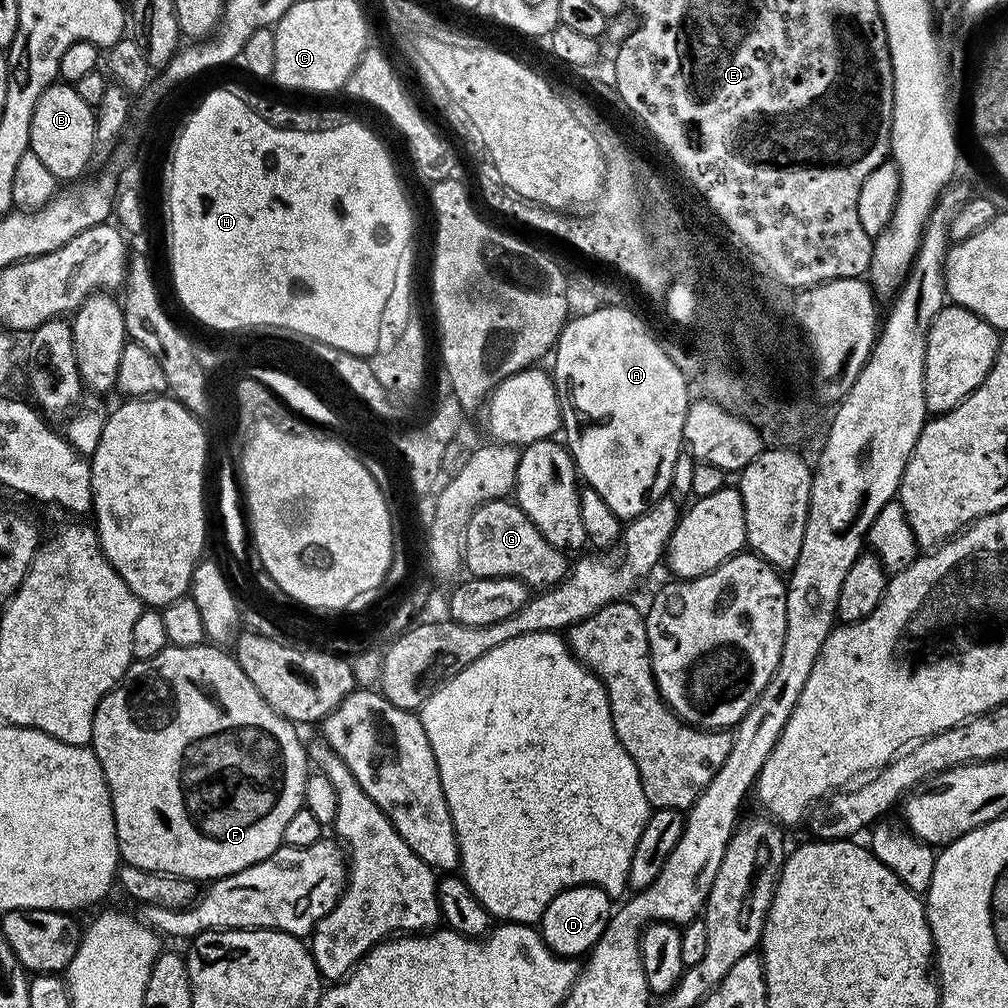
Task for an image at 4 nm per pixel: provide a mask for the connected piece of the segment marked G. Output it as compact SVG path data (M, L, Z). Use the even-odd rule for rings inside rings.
M511 499L488 500L470 518L462 545L464 549L463 567L467 575L505 576L521 580L529 590L553 588L570 571L570 560L560 549L550 546L546 538L526 518L526 514Z

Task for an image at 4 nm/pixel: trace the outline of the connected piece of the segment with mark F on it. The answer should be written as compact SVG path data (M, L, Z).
M205 642L198 646L186 646L185 648L173 648L171 646L163 648L158 654L154 654L154 658L146 658L145 660L133 660L132 665L126 670L122 682L115 686L109 687L108 692L102 698L102 702L98 702L98 710L94 714L92 721L94 722L94 730L92 731L91 750L98 758L98 763L102 766L102 774L106 778L106 786L110 790L110 802L114 806L114 830L118 834L118 850L120 858L124 864L130 866L138 866L147 872L161 872L162 874L170 874L171 876L181 876L184 880L194 880L197 882L211 882L213 880L221 880L223 876L230 874L238 874L242 870L246 870L250 866L254 866L258 862L262 862L266 858L270 858L270 854L274 854L274 850L278 850L284 844L284 835L286 834L286 826L290 823L290 817L298 814L298 810L304 807L304 791L306 790L306 782L310 775L310 761L306 751L305 741L300 741L297 725L291 720L280 716L266 702L266 698L262 698L262 694L258 694L258 690L254 686L254 682L250 682L250 678L246 678L246 674L242 670L242 666L238 666L235 655L228 656L223 647L213 646L211 643Z

